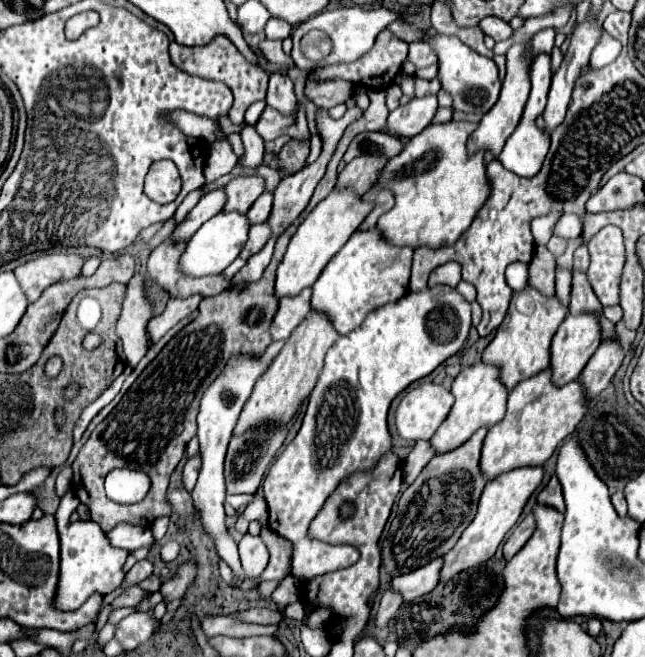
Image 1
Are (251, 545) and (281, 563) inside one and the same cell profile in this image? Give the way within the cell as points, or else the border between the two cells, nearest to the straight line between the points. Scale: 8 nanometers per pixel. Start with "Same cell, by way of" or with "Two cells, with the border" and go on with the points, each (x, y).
Two cells, with the border (259, 535), (263, 539), (263, 542), (266, 544), (270, 556), (267, 567), (265, 568), (265, 570), (263, 570), (263, 573), (260, 573), (259, 577)

